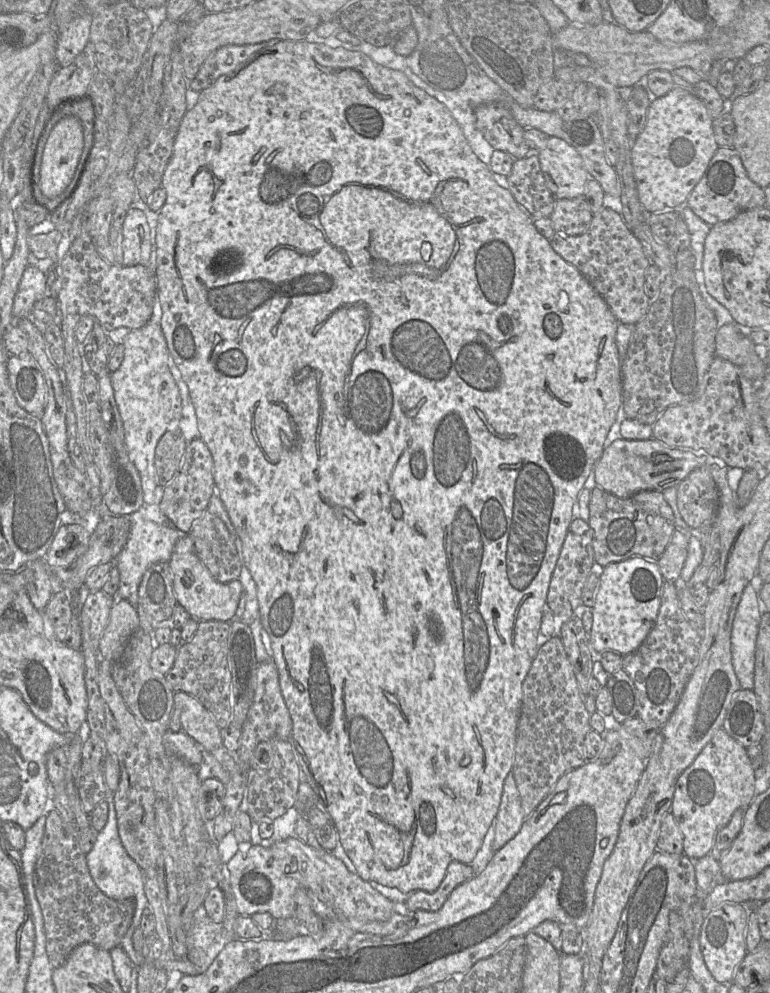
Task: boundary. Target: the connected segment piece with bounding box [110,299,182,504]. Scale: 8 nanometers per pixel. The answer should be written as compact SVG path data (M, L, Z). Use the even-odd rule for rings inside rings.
M156 299L156 303L155 303L154 313L153 313L150 321L144 327L142 327L140 329L130 330L128 335L124 339L123 345L124 345L124 359L123 359L123 362L122 362L121 366L119 367L119 369L117 369L113 373L110 373L111 374L111 383L112 383L112 387L113 387L113 391L114 391L114 398L115 398L115 401L118 406L118 410L119 410L119 413L120 413L120 416L121 416L122 422L123 422L124 440L125 440L125 445L126 445L126 448L127 448L127 451L129 454L129 458L130 458L131 462L134 464L134 466L136 467L136 469L138 470L140 478L141 478L141 485L142 485L142 490L143 490L143 501L145 504L153 504L154 503L154 490L159 485L158 481L157 481L157 473L156 473L155 462L154 462L155 450L156 450L156 447L157 447L158 442L160 441L161 437L168 430L177 429L179 427L179 422L180 422L180 419L182 416L182 400L181 400L181 395L180 395L177 381L173 374L173 369L175 368L176 371L179 372L179 374L181 374L181 372L177 368L176 364L174 363L174 361L168 351L167 344L166 344L164 335L162 333L161 308L160 308L160 305L159 305L157 299Z

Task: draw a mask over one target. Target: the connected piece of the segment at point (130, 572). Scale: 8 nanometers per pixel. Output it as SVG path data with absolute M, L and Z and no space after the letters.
M139 510L129 515L129 519L130 519L131 528L127 543L120 552L120 554L118 555L118 557L113 562L113 566L117 567L120 577L118 590L116 591L116 594L113 597L114 597L114 603L116 599L123 599L128 601L132 606L134 606L137 609L138 588L146 570L151 565L157 562L169 562L176 542L180 539L180 537L186 534L180 532L177 529L163 526L149 520L145 520L140 515Z

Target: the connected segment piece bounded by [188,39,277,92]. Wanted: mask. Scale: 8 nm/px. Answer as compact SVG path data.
M277 39L245 45L226 45L215 50L201 65L196 77L188 81L188 88L202 92L220 76L231 73L252 55L277 44Z

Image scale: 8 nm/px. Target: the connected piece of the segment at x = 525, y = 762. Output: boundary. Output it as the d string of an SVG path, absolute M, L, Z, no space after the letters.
M558 635L552 636L538 649L523 681L512 772L525 819L561 776L586 762L585 737L591 730L590 715L562 640Z

